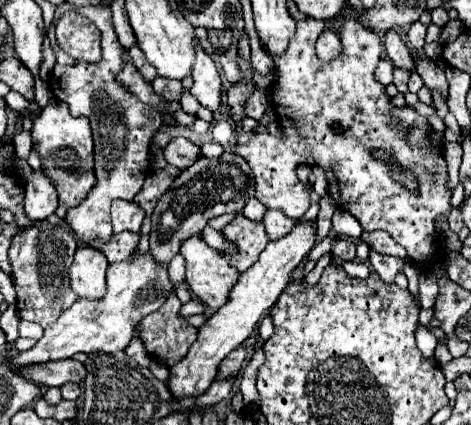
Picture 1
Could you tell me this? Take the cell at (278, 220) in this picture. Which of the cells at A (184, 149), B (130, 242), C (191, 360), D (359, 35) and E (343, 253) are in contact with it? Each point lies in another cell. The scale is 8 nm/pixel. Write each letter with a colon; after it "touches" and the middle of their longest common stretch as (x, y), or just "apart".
A: apart
B: apart
C: touches (284, 235)
D: touches (283, 213)
E: apart

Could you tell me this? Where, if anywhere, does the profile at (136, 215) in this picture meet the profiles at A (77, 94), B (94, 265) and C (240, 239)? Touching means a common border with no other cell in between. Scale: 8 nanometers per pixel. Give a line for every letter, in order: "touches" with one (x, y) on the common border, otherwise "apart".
A: touches (110, 210)
B: apart
C: apart

